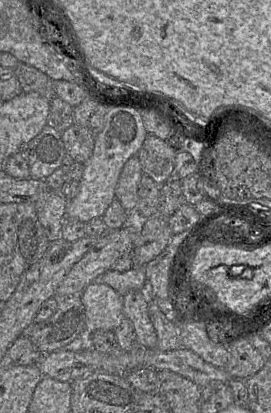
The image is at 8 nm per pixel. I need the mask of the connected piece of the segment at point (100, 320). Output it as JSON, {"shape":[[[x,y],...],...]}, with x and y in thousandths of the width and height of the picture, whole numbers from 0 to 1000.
{"shape":[[[354,678],[299,707],[314,758],[317,809],[362,799],[410,799],[461,768],[454,717],[410,692]]]}

